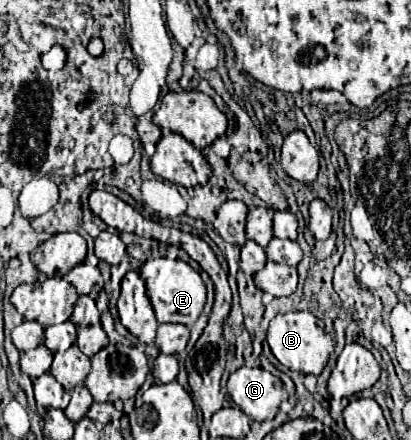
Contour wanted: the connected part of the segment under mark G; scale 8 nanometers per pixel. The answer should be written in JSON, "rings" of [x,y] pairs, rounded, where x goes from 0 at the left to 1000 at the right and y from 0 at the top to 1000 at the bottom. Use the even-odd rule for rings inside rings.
{"rings":[[[582,836],[572,841],[562,855],[557,855],[557,868],[552,868],[552,886],[557,886],[557,900],[567,905],[567,914],[620,959],[645,959],[645,955],[664,955],[674,932],[679,932],[679,918],[698,905],[698,886],[693,886],[693,873],[664,855],[659,845],[640,841],[640,836]]]}

